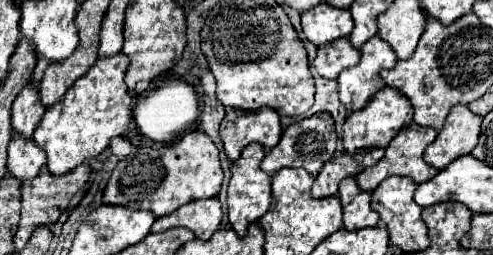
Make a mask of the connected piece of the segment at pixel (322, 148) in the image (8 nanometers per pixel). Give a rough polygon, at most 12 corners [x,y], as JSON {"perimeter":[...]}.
{"perimeter":[[313,114],[283,130],[261,170],[305,168],[333,158],[333,118]]}

